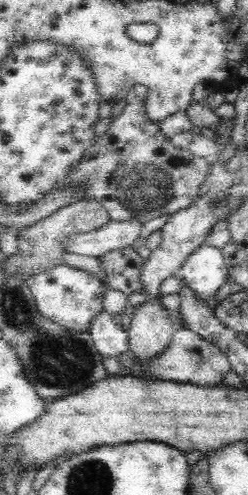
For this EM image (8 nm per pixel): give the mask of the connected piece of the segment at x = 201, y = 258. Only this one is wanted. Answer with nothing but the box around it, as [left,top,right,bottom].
[178,244,228,305]

